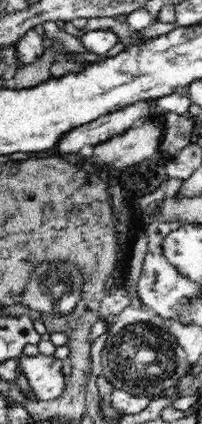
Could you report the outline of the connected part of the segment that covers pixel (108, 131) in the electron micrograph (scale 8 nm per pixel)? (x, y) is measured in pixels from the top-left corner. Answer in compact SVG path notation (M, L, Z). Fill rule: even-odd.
M140 100L111 114L97 118L89 124L83 124L69 130L56 146L53 146L57 156L77 154L80 148L92 144L93 146L105 142L113 136L123 134L125 130L151 119L151 103Z

